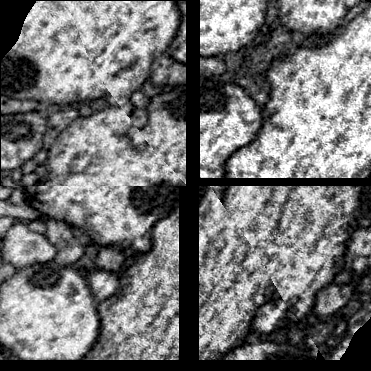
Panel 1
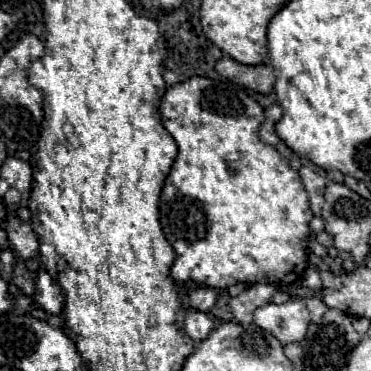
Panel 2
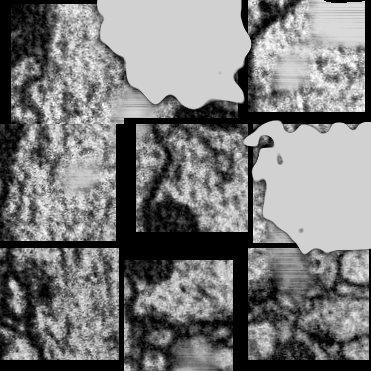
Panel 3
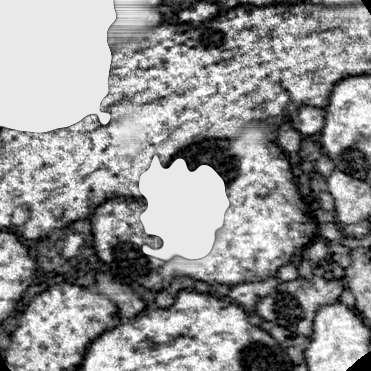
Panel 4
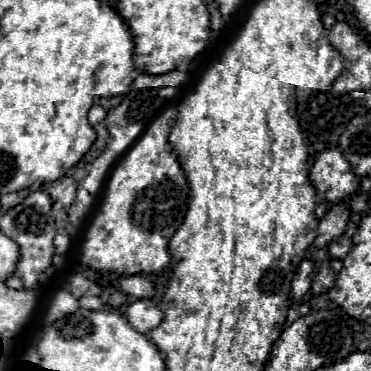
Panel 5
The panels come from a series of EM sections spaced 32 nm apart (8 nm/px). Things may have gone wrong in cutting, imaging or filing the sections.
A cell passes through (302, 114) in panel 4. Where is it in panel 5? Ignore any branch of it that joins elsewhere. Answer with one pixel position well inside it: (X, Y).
(142, 315)

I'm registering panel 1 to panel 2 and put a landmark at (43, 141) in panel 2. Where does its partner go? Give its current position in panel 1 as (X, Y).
(354, 201)

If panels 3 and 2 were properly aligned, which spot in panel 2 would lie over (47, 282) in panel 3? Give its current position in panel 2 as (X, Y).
(77, 274)

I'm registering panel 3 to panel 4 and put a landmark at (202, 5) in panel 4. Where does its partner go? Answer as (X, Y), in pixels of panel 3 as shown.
(10, 301)

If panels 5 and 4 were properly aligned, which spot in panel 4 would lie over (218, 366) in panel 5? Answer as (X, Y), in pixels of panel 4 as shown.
(312, 39)

